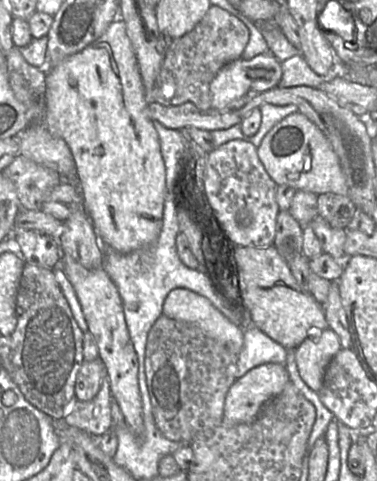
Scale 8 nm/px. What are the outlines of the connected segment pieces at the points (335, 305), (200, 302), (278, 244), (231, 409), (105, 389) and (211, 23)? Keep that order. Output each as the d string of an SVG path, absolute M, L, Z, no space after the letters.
M332 282L327 300L321 304L330 329L338 336L342 348L353 349L346 311L340 299L338 282Z
M187 288L173 289L164 301L163 314L196 325L208 337L239 356L244 342L244 330L230 321L206 297Z
M280 211L273 246L289 264L303 253L303 229L289 211Z
M266 363L249 370L226 395L222 425L233 427L254 421L261 407L280 394L289 380L282 364Z
M106 377L92 400L73 401L63 420L70 426L99 437L108 430L112 430L111 395L110 384Z
M211 5L190 32L171 42L153 88L145 88L147 103L177 106L191 102L200 110L210 109L210 83L223 66L241 58L248 41L249 31L240 19Z

